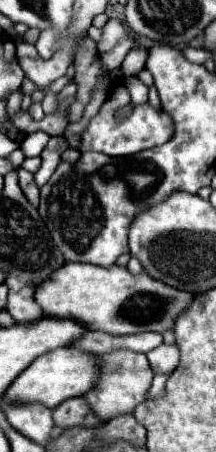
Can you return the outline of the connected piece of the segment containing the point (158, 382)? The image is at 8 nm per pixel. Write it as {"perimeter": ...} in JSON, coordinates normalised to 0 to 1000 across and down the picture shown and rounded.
{"perimeter":[[[718,827],[708,836],[708,850],[699,850],[699,863],[690,863],[690,881],[727,881],[745,876],[745,867],[764,863],[764,845],[773,845],[773,827]]]}

